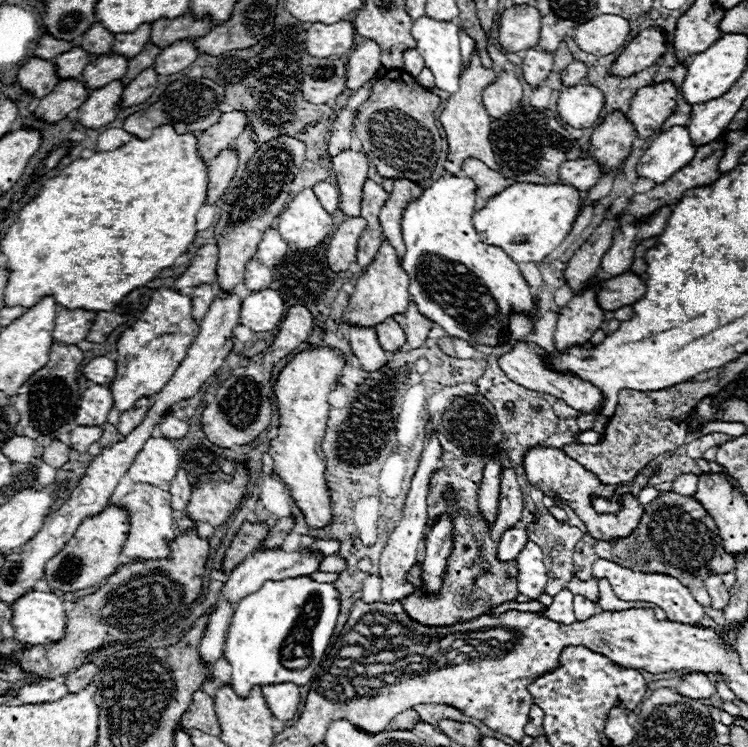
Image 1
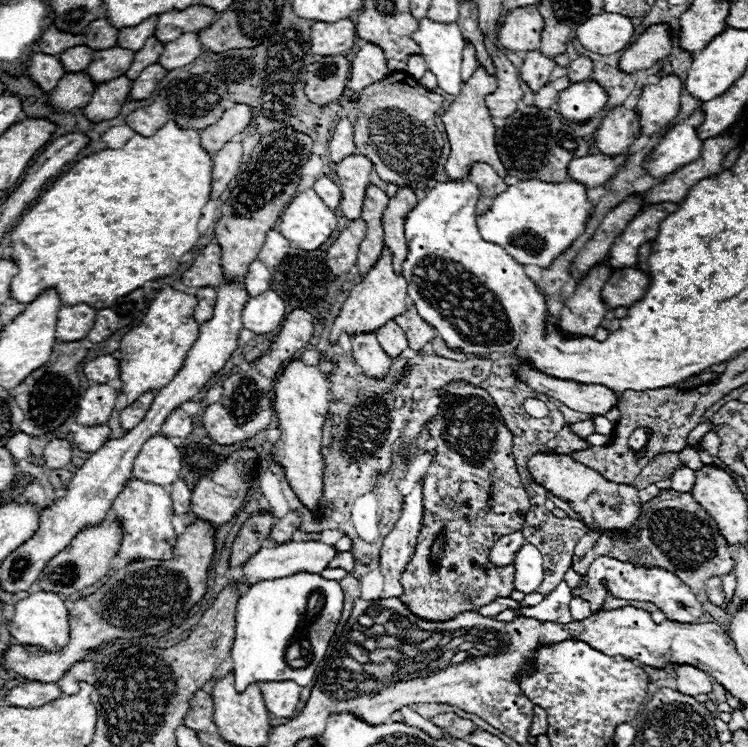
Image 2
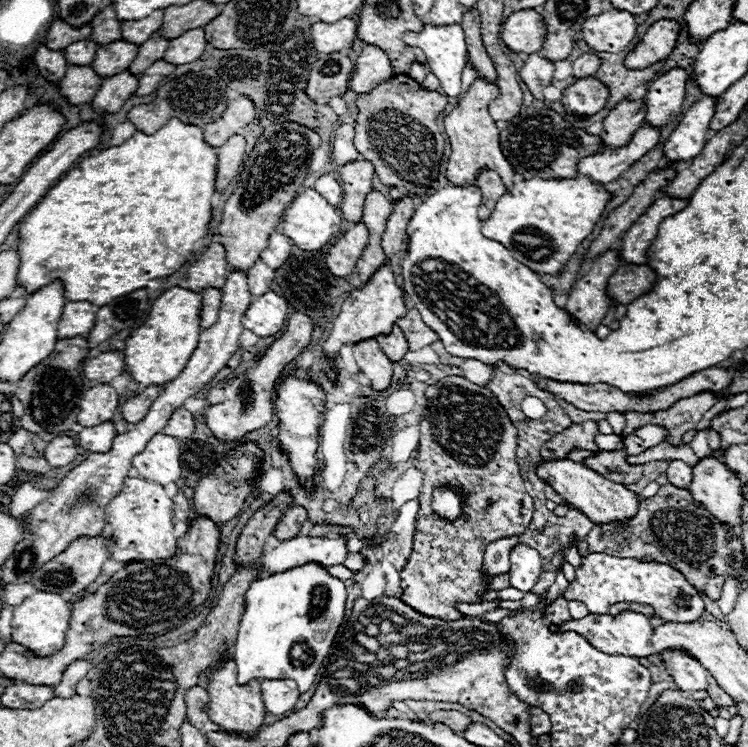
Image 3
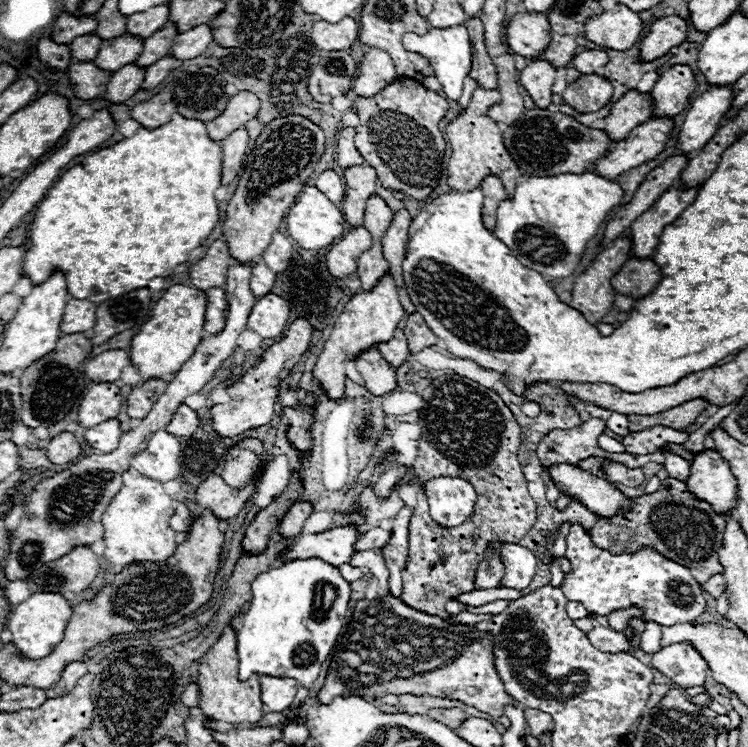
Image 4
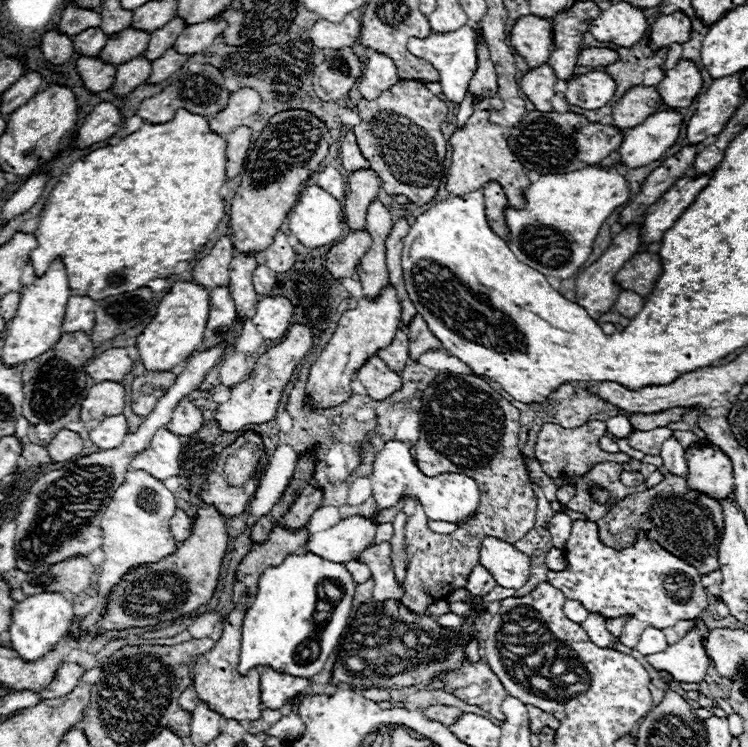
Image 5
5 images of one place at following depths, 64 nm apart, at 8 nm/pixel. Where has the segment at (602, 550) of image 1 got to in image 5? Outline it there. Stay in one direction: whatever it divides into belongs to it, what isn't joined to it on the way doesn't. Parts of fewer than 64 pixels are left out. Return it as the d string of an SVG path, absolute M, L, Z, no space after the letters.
M666 474L664 480L640 494L632 494L620 502L616 502L610 512L598 520L598 534L600 542L612 546L614 550L622 550L636 542L638 532L646 532L648 538L660 542L664 550L684 558L690 566L698 570L700 576L718 570L718 546L724 530L724 514L722 506L694 490L688 488L686 478Z

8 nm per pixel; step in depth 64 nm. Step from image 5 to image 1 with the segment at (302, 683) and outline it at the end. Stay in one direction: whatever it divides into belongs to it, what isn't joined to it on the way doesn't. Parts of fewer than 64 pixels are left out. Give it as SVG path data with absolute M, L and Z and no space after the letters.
M292 682L286 684L274 684L274 686L264 686L262 688L264 700L268 704L268 708L272 710L272 714L286 722L286 720L294 720L298 714L298 704L300 704L300 688Z

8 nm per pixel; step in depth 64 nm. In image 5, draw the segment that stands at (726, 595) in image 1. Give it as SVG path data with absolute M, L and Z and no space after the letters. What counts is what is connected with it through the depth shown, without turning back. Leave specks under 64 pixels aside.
M714 570L714 572L710 572L710 574L706 574L704 578L702 578L702 586L708 590L708 594L712 594L712 596L720 596L720 584L722 584L722 574L720 574L720 570Z

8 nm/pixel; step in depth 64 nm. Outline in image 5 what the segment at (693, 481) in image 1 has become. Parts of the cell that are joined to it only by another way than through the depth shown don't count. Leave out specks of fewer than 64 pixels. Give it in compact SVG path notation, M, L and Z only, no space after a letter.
M670 438L662 444L660 456L664 460L664 468L670 474L684 474L686 476L688 464L686 464L686 458L684 458L684 448L680 446L680 442L676 438Z

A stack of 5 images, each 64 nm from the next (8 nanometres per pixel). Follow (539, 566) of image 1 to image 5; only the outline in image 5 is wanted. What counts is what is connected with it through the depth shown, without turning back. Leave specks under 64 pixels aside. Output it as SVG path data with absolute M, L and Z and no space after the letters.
M486 538L480 550L480 562L496 576L496 582L504 588L522 588L530 576L530 556L516 550L514 544Z

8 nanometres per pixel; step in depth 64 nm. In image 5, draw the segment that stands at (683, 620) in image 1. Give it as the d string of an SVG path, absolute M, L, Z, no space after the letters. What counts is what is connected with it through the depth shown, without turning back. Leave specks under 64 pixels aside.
M574 520L564 556L568 560L568 568L562 572L550 570L548 582L568 600L584 604L588 612L598 612L604 618L632 614L632 620L624 626L620 636L620 644L624 646L634 648L648 626L664 630L680 620L694 620L706 610L708 598L700 582L700 574L690 564L668 554L660 544L650 542L644 534L638 536L634 546L616 552L600 544L596 524Z

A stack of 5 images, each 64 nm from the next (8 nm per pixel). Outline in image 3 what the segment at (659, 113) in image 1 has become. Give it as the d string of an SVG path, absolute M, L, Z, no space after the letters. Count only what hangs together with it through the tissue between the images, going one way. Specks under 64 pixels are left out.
M674 68L648 84L648 90L644 96L646 124L654 128L662 128L682 112L686 80L688 80L688 74L684 70Z

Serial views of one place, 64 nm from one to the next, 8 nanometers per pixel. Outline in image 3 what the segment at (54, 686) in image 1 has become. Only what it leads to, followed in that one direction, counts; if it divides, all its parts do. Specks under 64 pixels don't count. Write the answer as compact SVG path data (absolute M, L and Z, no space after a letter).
M16 682L2 694L2 706L6 708L40 708L44 702L54 698L52 686L32 686Z

